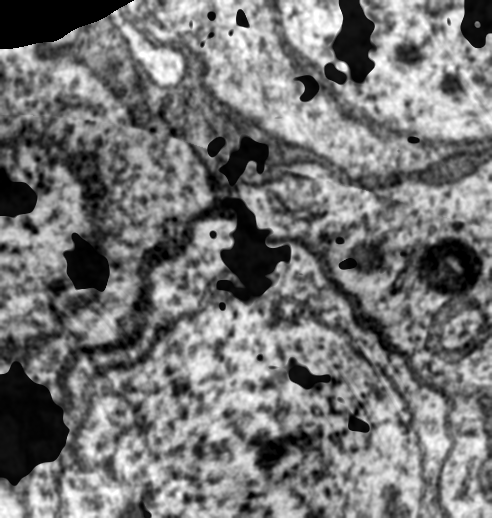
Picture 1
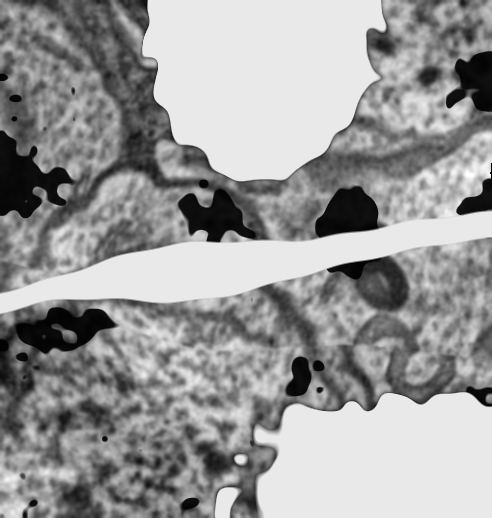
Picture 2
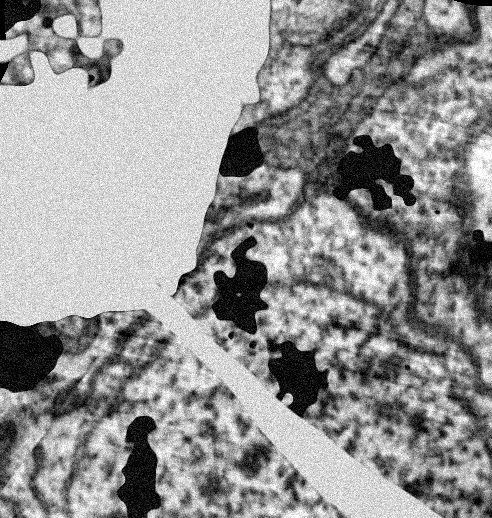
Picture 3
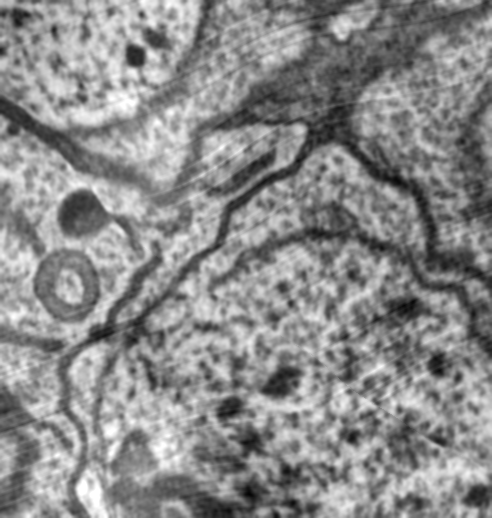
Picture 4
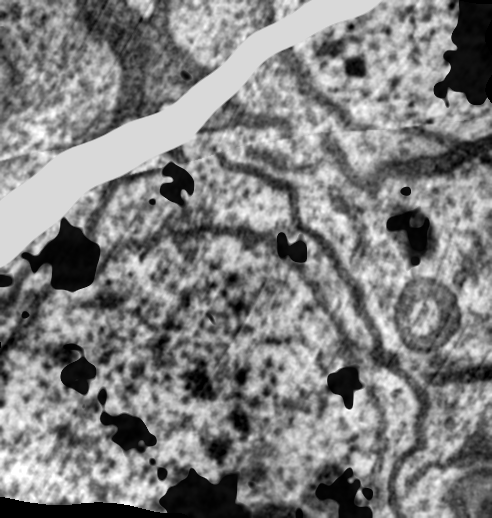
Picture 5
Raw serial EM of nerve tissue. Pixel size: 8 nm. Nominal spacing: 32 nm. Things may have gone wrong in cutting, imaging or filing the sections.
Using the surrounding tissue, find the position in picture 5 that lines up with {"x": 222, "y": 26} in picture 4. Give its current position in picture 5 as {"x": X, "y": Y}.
{"x": 250, "y": 8}

